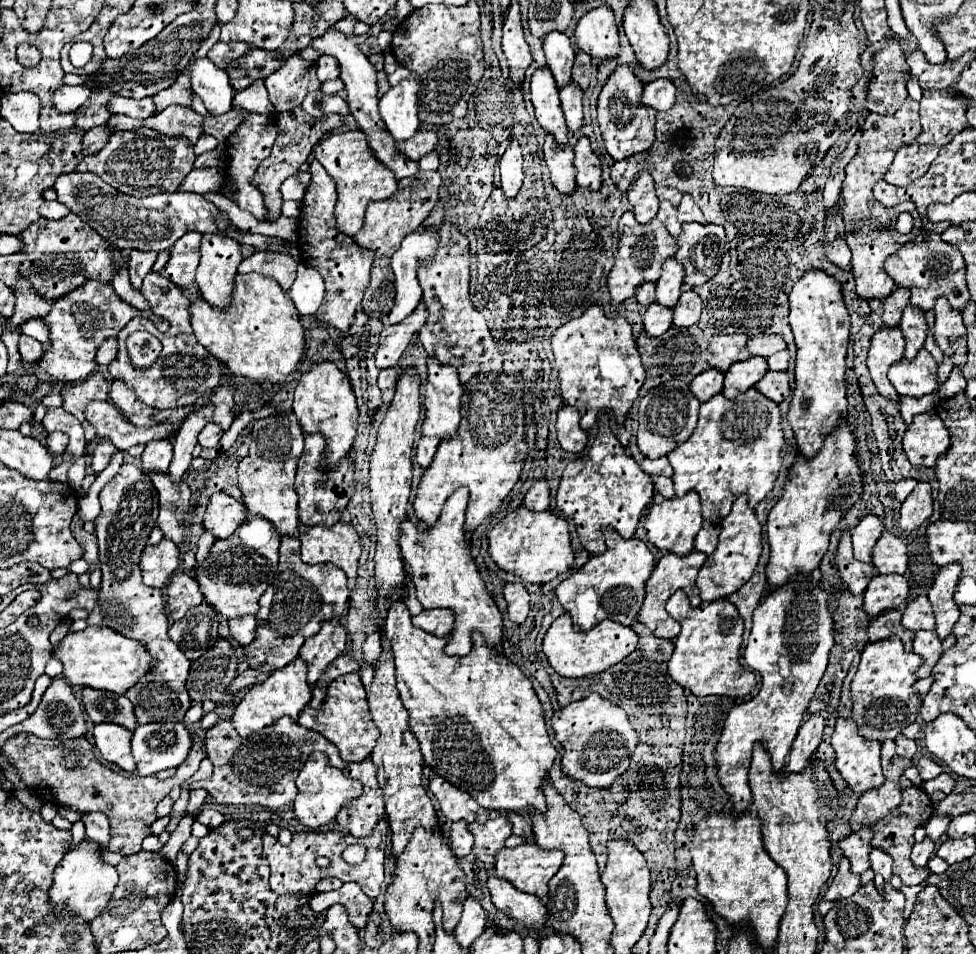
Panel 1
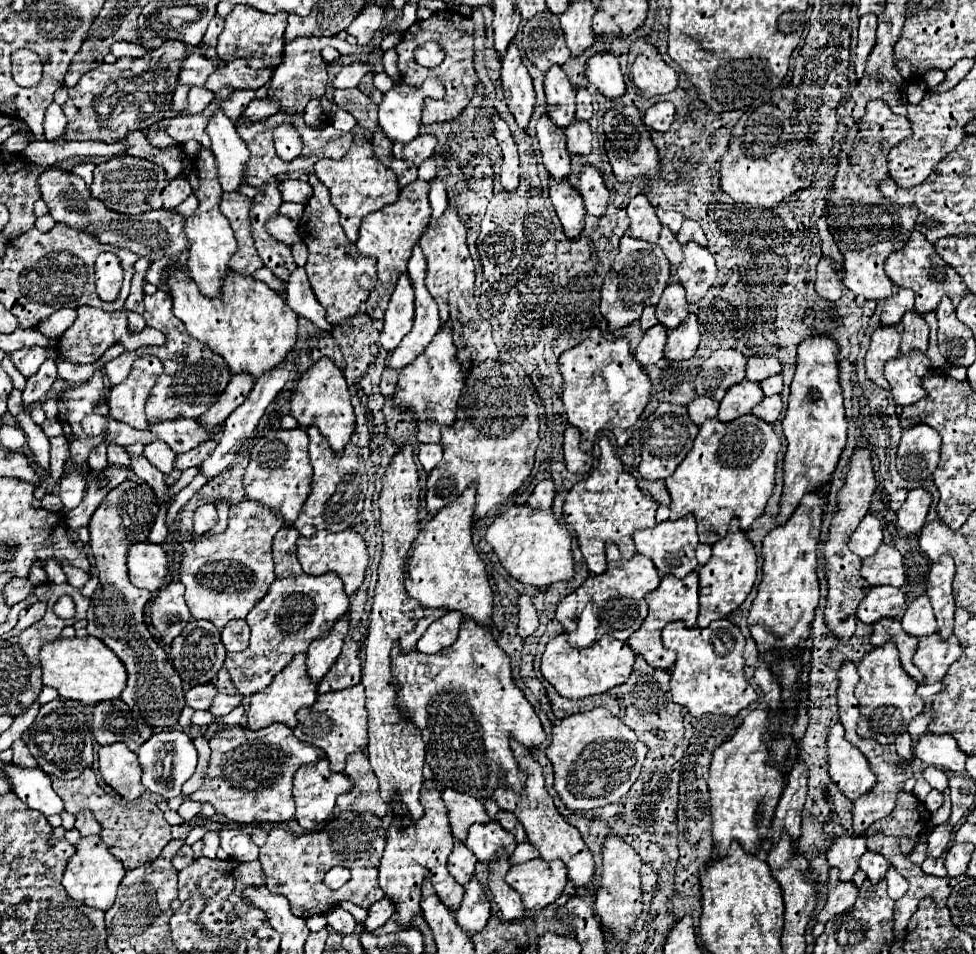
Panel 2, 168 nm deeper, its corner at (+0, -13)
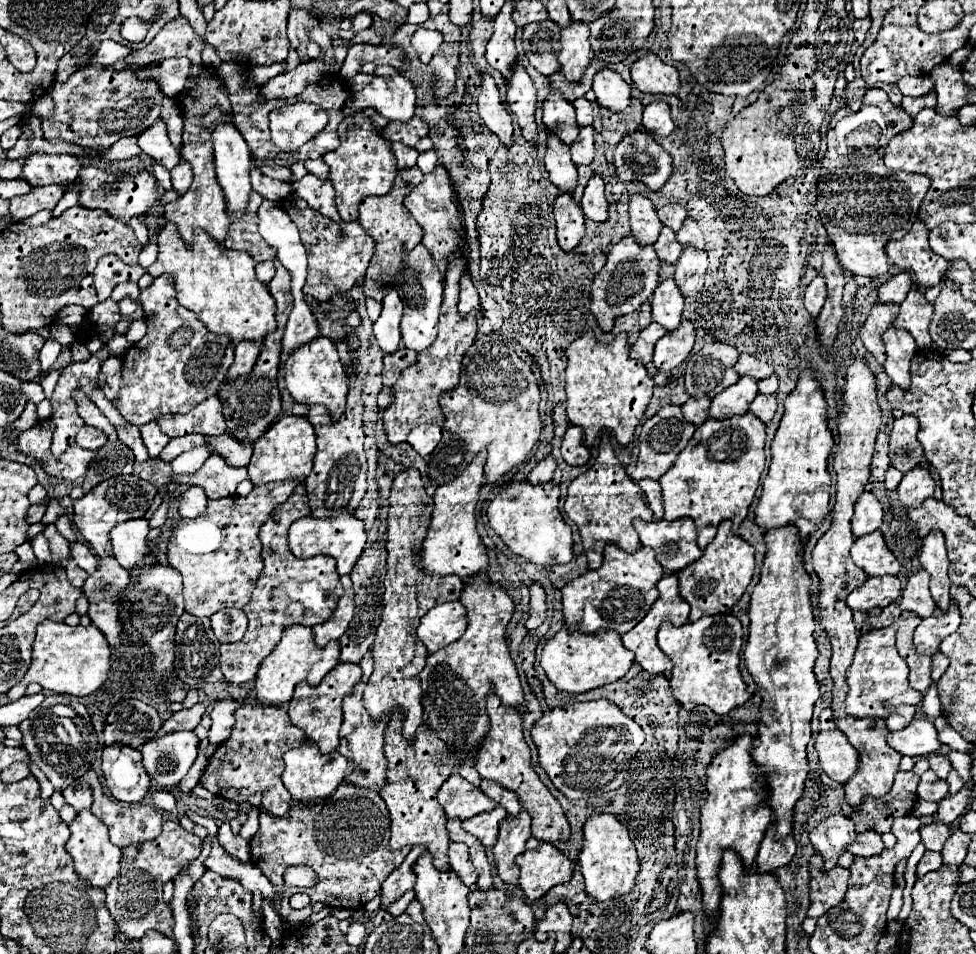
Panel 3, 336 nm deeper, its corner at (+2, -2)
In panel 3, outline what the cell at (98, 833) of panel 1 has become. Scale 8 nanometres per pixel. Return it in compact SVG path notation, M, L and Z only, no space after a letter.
M71 784L63 790L63 798L69 806L75 808L75 812L83 812L83 810L89 810L91 808L91 788L89 784Z

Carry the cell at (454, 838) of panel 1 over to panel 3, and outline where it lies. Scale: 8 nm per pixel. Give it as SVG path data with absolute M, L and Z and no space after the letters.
M451 842L449 844L449 864L457 872L457 876L463 880L465 886L469 886L469 888L475 886L477 872L475 872L475 868L471 864L471 858L467 856L467 846Z

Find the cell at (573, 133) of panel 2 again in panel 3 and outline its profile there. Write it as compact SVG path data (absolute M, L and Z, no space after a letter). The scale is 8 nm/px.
M583 126L579 138L571 144L575 164L589 164L593 160L593 126Z

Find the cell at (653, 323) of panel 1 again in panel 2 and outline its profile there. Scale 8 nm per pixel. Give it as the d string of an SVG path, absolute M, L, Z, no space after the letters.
M653 325L651 329L645 331L645 337L635 349L635 359L639 361L641 367L653 365L659 359L663 359L663 347L667 343L667 329L663 325Z

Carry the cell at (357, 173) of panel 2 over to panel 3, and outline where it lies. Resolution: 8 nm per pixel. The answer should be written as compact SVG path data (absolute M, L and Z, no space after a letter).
M357 112L353 116L347 116L339 124L337 132L341 138L341 146L333 152L327 152L323 156L323 162L329 166L329 178L337 192L335 206L339 210L339 216L343 222L353 222L359 216L357 206L363 198L373 194L387 194L393 188L397 164L391 152L391 144L377 134L371 118L367 118L365 114Z

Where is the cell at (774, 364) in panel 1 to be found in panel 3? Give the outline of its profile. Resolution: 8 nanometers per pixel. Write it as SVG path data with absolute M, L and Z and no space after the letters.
M771 374L771 378L759 380L757 386L759 386L759 392L761 392L761 394L773 394L773 392L777 392L779 378L777 378L777 374Z

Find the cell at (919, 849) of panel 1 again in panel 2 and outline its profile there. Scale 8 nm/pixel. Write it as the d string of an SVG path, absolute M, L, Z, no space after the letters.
M941 823L929 833L929 837L927 837L929 857L941 857L947 851L947 847L951 843L951 833L953 833L953 825L949 825L949 823Z

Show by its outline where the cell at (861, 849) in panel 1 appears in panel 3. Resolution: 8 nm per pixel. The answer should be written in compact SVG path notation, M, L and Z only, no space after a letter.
M829 816L819 822L819 826L809 834L811 844L817 854L823 856L825 868L835 868L837 860L847 848L855 842L857 832L853 826L853 820L847 816Z

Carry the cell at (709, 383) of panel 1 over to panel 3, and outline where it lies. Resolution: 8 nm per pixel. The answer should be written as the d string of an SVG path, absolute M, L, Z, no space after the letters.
M703 396L703 398L689 398L689 400L681 406L685 420L691 422L691 424L695 424L695 426L703 424L703 422L707 420L707 416L709 416L709 404L711 404L709 396Z

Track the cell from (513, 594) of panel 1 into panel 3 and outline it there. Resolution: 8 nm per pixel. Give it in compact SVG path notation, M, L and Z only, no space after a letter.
M533 584L529 588L529 592L531 592L531 602L529 602L529 618L525 620L525 628L533 630L533 628L543 624L547 604L545 604L545 592L543 592L541 584Z

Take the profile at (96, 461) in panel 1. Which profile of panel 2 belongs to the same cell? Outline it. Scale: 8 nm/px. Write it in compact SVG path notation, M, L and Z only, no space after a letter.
M99 443L99 445L89 453L87 463L89 463L89 467L91 467L93 471L101 471L101 469L107 467L107 447L105 447L105 443Z

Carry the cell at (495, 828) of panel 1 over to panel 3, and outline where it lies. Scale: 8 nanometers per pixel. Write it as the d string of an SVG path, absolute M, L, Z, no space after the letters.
M497 806L489 812L481 812L475 818L463 820L463 828L473 834L475 838L479 838L479 842L485 848L491 848L495 844L495 836L499 832L499 824L507 818L507 812L503 806Z

